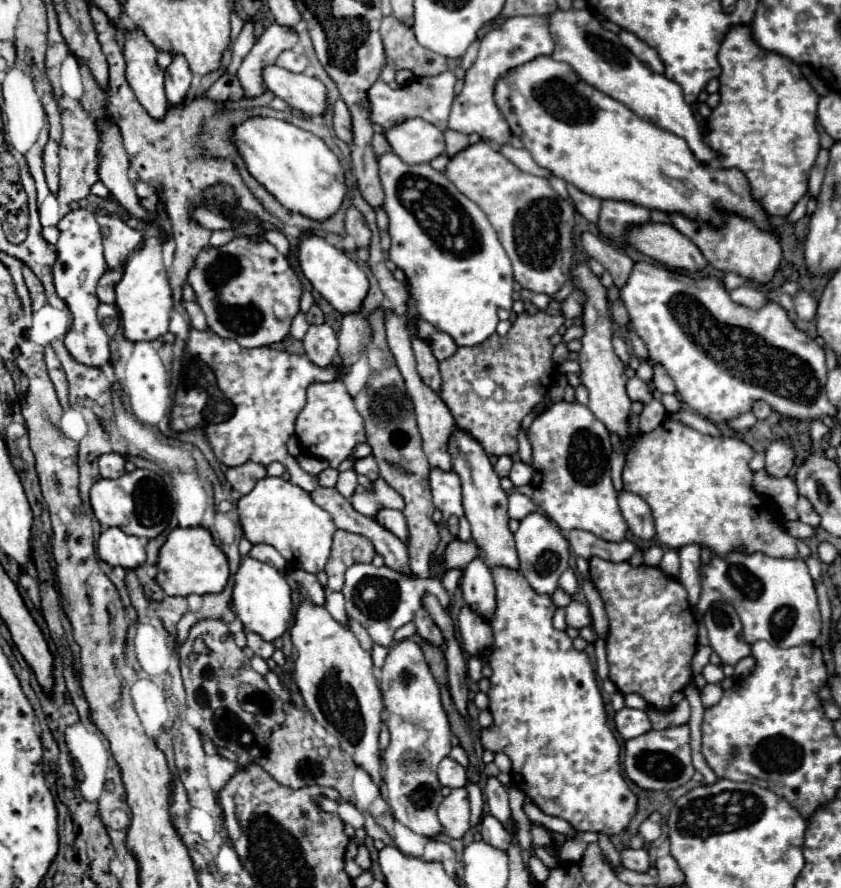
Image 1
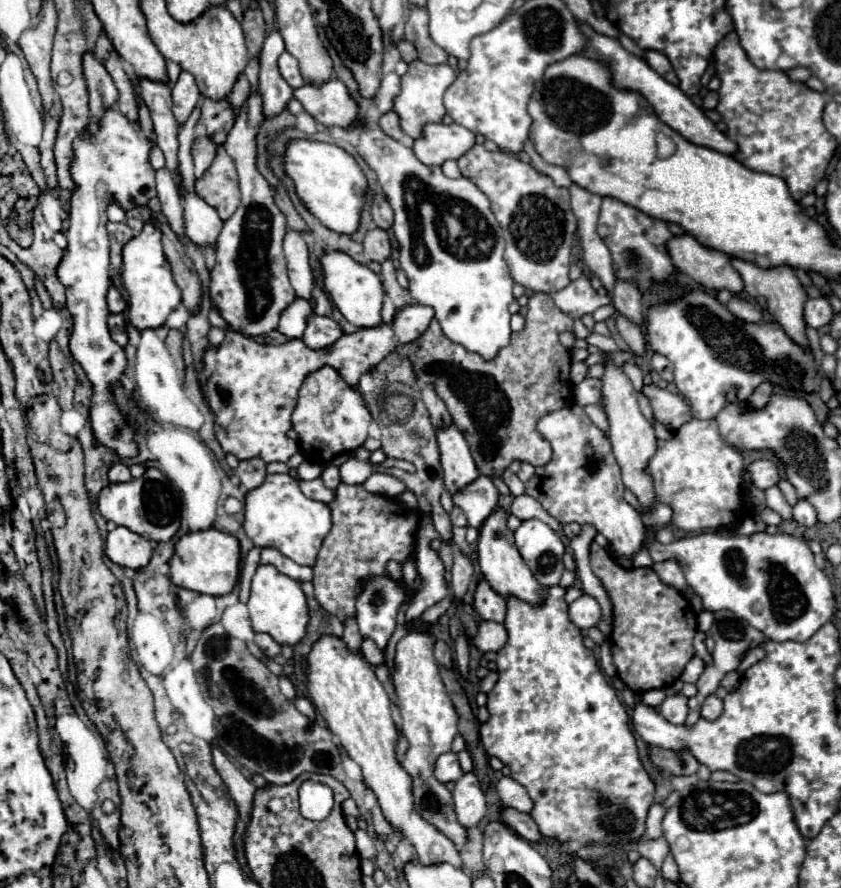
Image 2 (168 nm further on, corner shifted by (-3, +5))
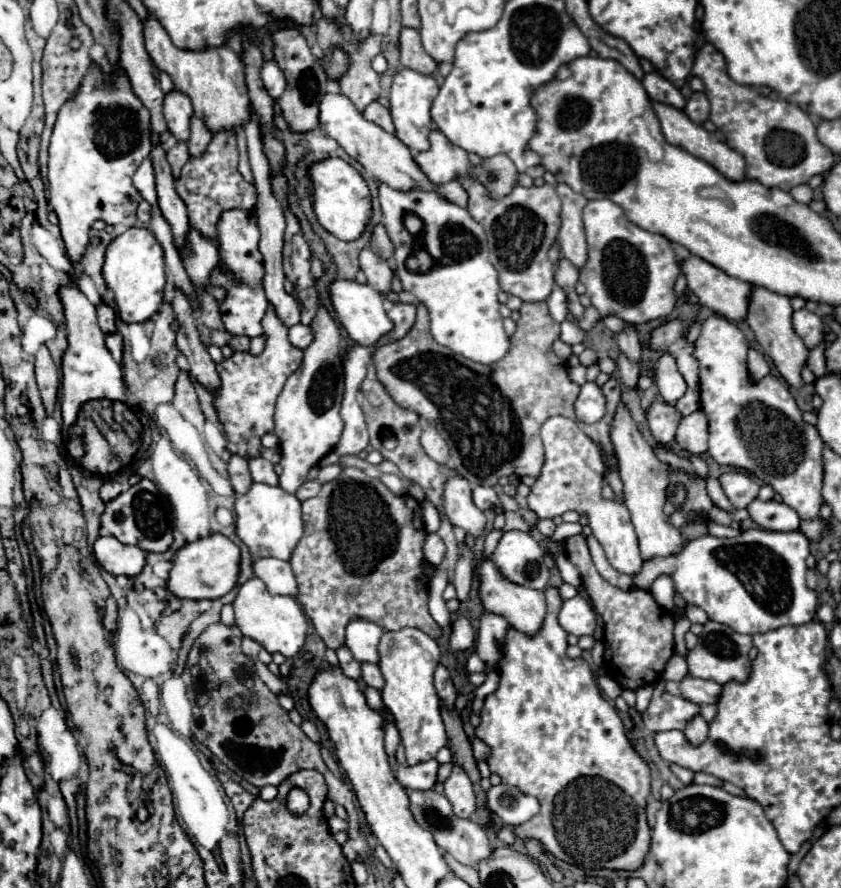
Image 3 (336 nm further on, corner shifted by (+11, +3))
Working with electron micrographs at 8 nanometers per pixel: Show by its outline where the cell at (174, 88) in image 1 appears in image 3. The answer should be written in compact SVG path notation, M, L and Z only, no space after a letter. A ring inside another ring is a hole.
M171 90L169 94L165 94L163 114L167 120L167 128L175 134L175 138L187 140L189 138L189 118L193 116L189 96L179 90Z

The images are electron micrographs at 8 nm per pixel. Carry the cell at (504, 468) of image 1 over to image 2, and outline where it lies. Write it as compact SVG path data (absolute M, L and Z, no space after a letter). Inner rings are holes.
M505 470L505 474L503 474L503 482L509 486L513 496L521 496L525 492L525 484L515 474L511 474L509 470Z

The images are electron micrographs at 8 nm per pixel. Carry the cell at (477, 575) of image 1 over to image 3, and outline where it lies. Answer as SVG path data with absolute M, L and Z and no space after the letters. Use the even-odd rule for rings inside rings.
M483 612L479 618L479 634L477 634L475 652L483 662L487 662L495 668L501 658L501 654L495 654L495 650L497 650L497 644L505 638L507 626L509 624L505 622L505 618L497 616L493 612Z

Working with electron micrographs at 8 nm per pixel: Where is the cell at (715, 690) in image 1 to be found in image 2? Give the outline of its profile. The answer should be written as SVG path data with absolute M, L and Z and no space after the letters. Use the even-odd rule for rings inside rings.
M709 696L709 698L705 700L705 706L701 708L701 718L715 720L715 718L719 718L721 712L723 712L723 702L721 702L717 696Z

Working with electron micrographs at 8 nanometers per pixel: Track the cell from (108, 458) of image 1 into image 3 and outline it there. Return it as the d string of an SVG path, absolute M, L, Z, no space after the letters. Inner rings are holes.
M107 480L107 482L103 482L103 486L101 486L101 498L103 498L103 502L109 502L109 500L113 500L113 496L121 494L123 490L125 490L123 484L119 484L119 482L115 482L115 480Z

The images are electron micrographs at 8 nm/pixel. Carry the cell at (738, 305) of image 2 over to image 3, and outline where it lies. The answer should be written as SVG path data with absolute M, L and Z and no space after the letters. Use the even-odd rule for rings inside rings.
M709 316L703 322L701 336L695 344L695 358L699 360L699 384L701 384L701 410L709 418L709 454L715 462L723 466L737 466L753 472L759 480L773 486L777 494L781 494L783 502L797 510L801 520L813 520L819 516L819 508L823 504L821 486L823 486L823 440L815 426L803 422L801 410L797 408L791 392L783 382L775 376L765 376L761 382L751 384L747 380L747 352L749 342L743 330L723 318L723 316Z

